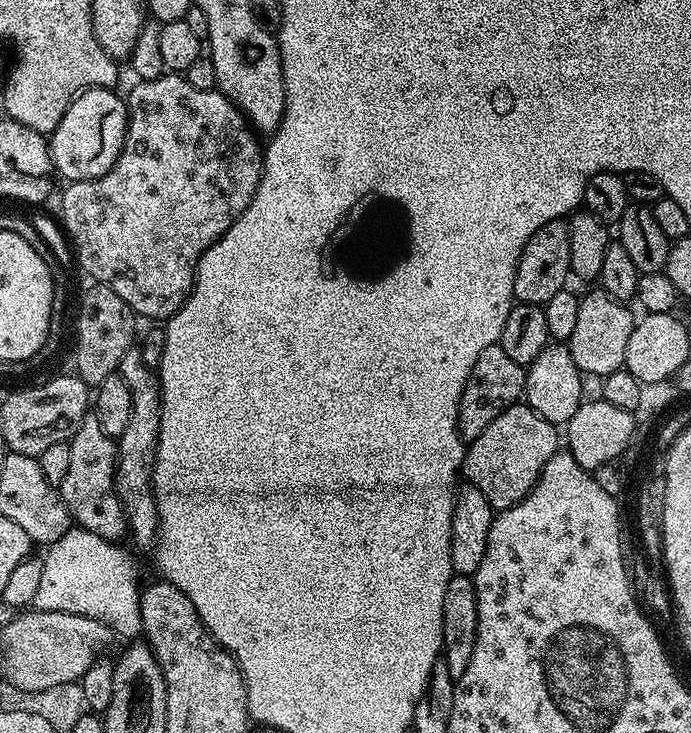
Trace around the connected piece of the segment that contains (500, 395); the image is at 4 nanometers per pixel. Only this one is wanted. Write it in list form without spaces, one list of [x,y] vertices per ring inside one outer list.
[[[491,344],[478,354],[478,362],[474,362],[474,370],[470,370],[470,378],[462,390],[462,398],[458,406],[458,418],[456,426],[460,429],[460,435],[465,441],[472,441],[502,414],[511,404],[517,403],[524,394],[525,365],[514,362],[506,350],[502,350],[500,344]]]

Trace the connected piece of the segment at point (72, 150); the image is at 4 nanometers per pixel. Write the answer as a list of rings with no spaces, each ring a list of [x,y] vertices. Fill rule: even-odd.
[[[85,88],[70,102],[62,122],[47,137],[48,149],[52,155],[52,167],[65,176],[65,181],[93,180],[109,172],[124,145],[124,135],[128,129],[128,106],[123,95],[112,88]]]

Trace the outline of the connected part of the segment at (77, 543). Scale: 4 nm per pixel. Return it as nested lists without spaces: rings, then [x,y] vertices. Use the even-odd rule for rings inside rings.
[[[72,526],[68,532],[62,535],[62,538],[59,538],[58,541],[53,544],[47,545],[46,551],[48,552],[42,556],[42,578],[39,579],[38,592],[34,595],[34,598],[31,602],[31,607],[37,612],[65,612],[66,614],[82,614],[83,616],[89,616],[94,618],[98,622],[102,622],[106,625],[107,628],[112,629],[113,633],[117,637],[120,636],[132,636],[128,638],[136,638],[141,635],[142,629],[140,627],[140,594],[142,591],[142,583],[140,584],[140,576],[136,573],[136,564],[132,561],[132,556],[128,552],[123,552],[120,549],[121,545],[119,543],[106,540],[94,534],[90,530],[81,528],[79,526]]]

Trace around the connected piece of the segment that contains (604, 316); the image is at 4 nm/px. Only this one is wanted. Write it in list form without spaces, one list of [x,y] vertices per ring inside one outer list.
[[[603,290],[595,291],[580,296],[574,334],[570,334],[566,346],[574,358],[574,366],[578,366],[580,373],[603,378],[624,367],[626,342],[630,342],[634,315],[632,316],[627,303],[615,300]]]

